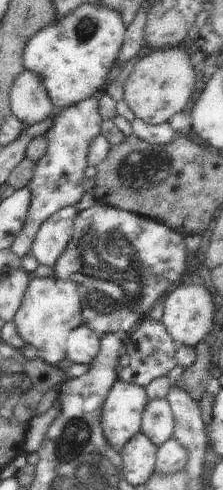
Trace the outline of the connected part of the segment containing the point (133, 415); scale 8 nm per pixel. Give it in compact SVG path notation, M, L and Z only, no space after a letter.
M116 380L103 405L101 422L108 443L120 454L128 441L141 431L142 416L149 402L145 387Z

